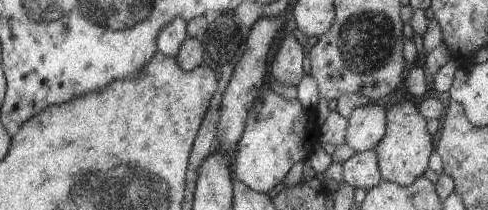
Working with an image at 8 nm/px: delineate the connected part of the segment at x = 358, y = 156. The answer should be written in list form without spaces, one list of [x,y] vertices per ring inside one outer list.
[[[374,149],[353,154],[345,161],[343,167],[343,180],[355,190],[366,189],[368,191],[381,183],[382,177]]]

